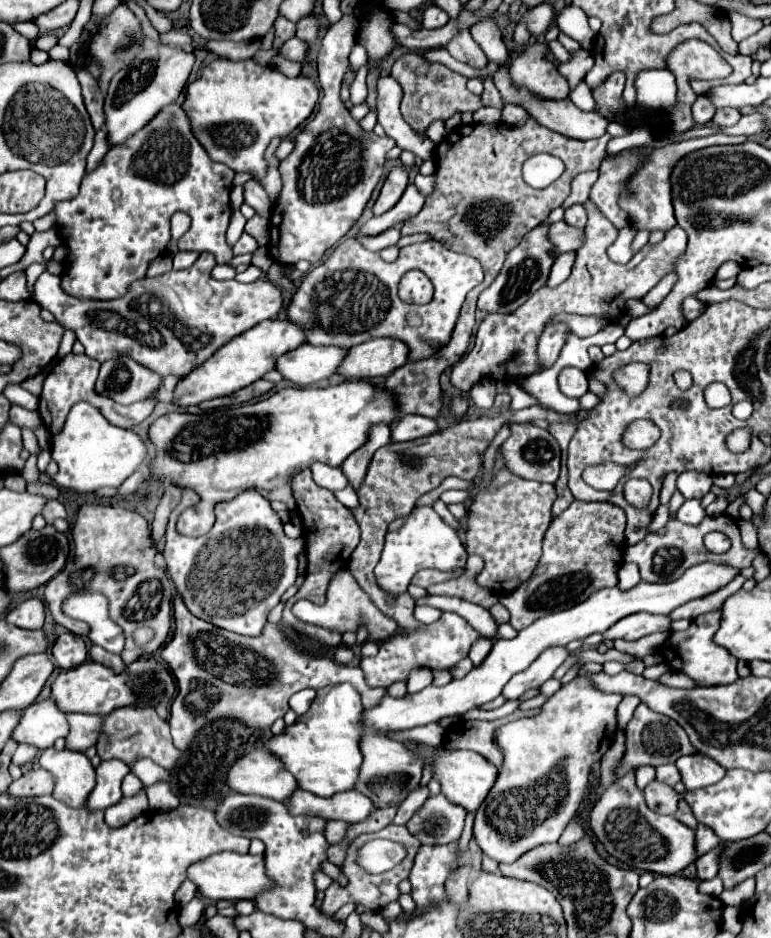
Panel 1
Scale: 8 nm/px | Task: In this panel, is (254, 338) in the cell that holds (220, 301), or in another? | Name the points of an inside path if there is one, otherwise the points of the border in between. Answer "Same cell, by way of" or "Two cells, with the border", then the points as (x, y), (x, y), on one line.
Two cells, with the border (214, 353), (225, 343), (232, 341), (237, 335), (245, 333), (245, 331), (252, 329), (255, 325), (267, 319), (277, 317)

